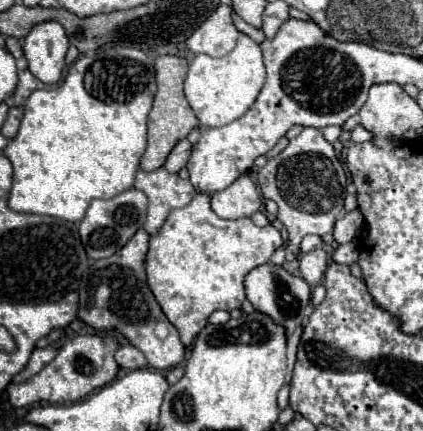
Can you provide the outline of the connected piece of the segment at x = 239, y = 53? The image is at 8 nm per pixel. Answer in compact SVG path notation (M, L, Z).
M240 36L236 42L236 48L228 52L222 58L212 58L206 54L198 54L188 68L186 82L184 82L184 94L194 110L198 122L202 126L226 126L240 118L256 100L262 84L264 84L266 72L262 64L262 52L256 42L252 42L248 36Z

